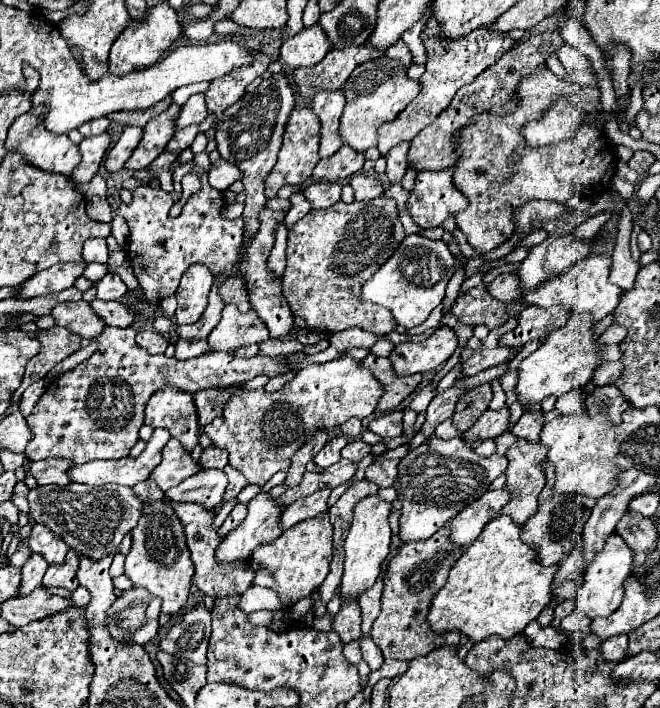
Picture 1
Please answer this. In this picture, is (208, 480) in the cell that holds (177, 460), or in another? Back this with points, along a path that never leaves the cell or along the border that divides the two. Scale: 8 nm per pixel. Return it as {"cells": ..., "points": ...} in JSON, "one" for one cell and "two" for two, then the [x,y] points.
{"cells":"two","points":[[165,493],[202,469]]}

